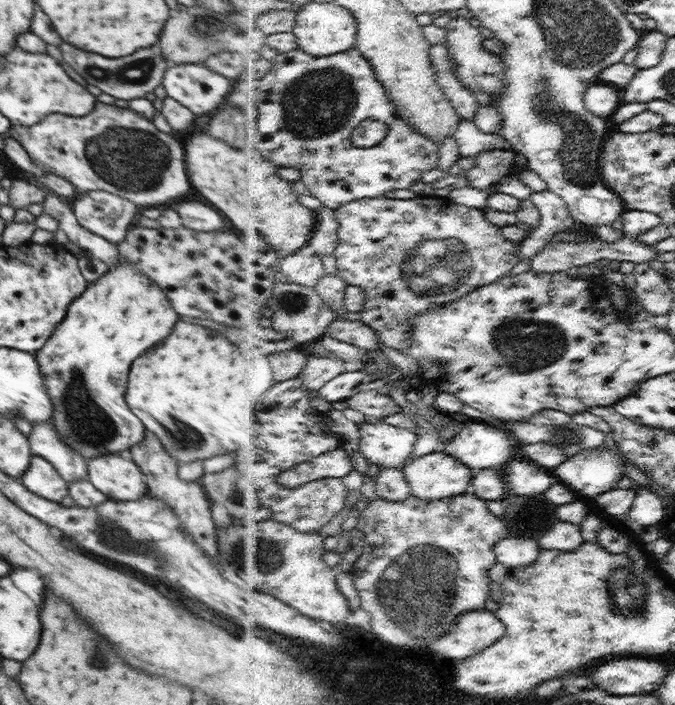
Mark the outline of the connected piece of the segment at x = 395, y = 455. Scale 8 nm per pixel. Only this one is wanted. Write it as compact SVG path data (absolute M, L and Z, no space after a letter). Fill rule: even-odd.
M382 420L375 423L367 421L360 428L360 450L369 465L386 469L404 469L420 437L415 428L400 428Z

